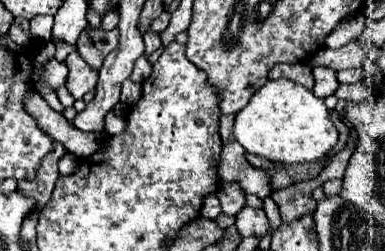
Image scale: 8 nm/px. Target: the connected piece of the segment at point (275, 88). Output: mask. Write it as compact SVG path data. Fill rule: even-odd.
M288 78L270 80L254 92L246 108L236 114L232 136L246 148L246 152L280 164L316 162L338 142L338 130L330 122L324 102Z

